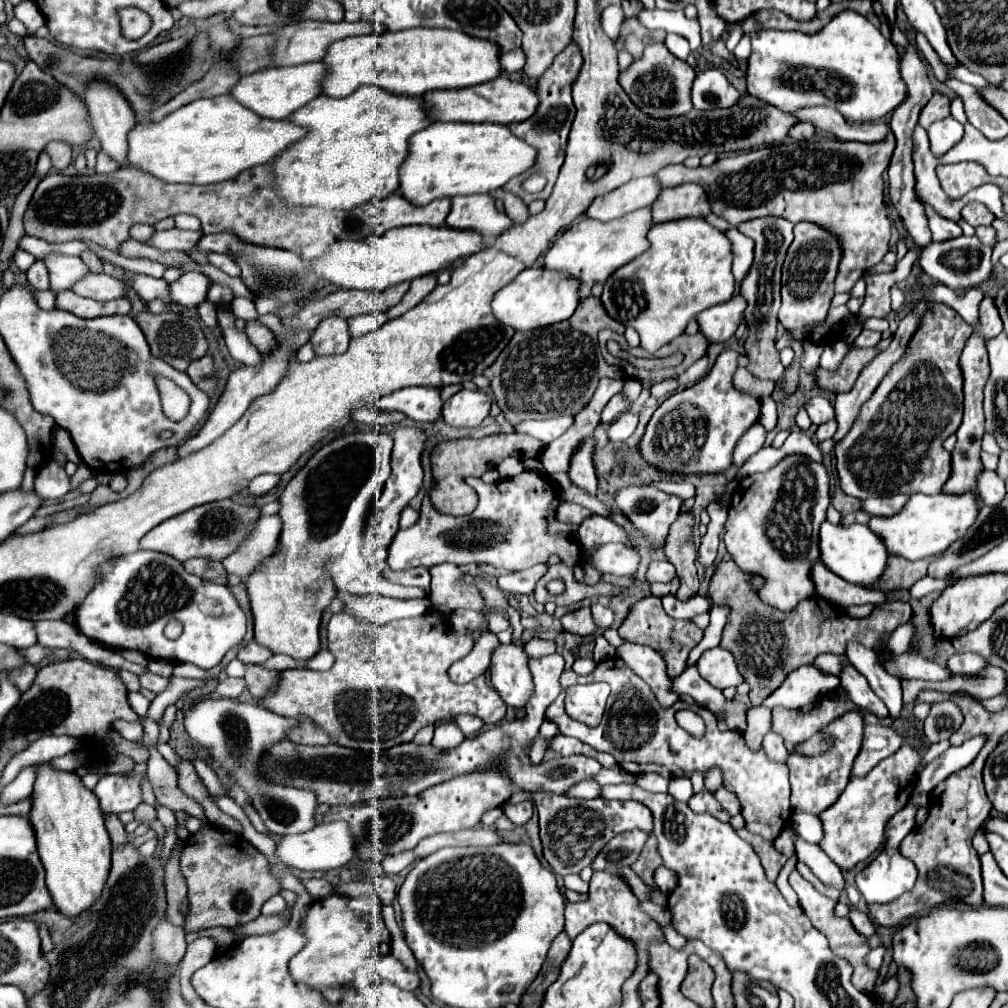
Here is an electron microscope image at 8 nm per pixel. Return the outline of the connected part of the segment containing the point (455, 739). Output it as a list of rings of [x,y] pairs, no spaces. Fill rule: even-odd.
[[[442,721],[436,725],[434,739],[430,745],[436,749],[452,749],[452,747],[460,745],[462,739],[464,739],[464,733],[452,721]]]

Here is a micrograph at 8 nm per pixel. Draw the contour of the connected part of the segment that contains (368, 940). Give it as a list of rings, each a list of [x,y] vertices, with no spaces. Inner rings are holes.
[[[338,893],[310,903],[302,933],[306,945],[302,953],[290,959],[290,975],[296,983],[304,983],[318,993],[352,981],[354,971],[364,959],[390,953],[390,931],[384,925],[384,917],[378,911],[370,913],[362,907],[362,901]]]

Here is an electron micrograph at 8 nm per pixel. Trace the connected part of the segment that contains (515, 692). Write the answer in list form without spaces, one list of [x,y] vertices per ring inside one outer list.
[[[500,645],[492,655],[490,683],[512,709],[524,709],[534,695],[528,655],[518,645]]]

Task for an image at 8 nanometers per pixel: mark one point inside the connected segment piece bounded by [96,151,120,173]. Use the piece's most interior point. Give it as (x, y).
(104, 165)

